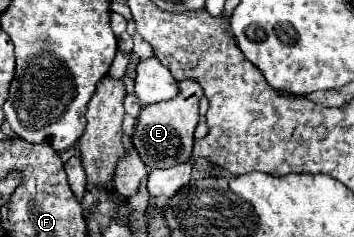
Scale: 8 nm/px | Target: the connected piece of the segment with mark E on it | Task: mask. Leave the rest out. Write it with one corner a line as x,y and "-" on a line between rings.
179,82
179,92
173,100
145,106
137,118
133,144
147,168
171,168
179,162
187,162
193,148
193,132
199,124
199,98
201,88
191,82

